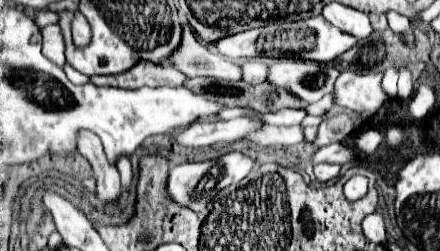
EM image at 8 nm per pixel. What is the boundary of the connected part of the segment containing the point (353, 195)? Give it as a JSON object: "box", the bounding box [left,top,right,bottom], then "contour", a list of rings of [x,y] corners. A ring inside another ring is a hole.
{"box":[346,175,367,201],"contour":[[[356,175],[349,179],[349,192],[347,192],[346,197],[350,201],[355,201],[362,198],[367,193],[367,190],[367,178],[362,175]]]}

